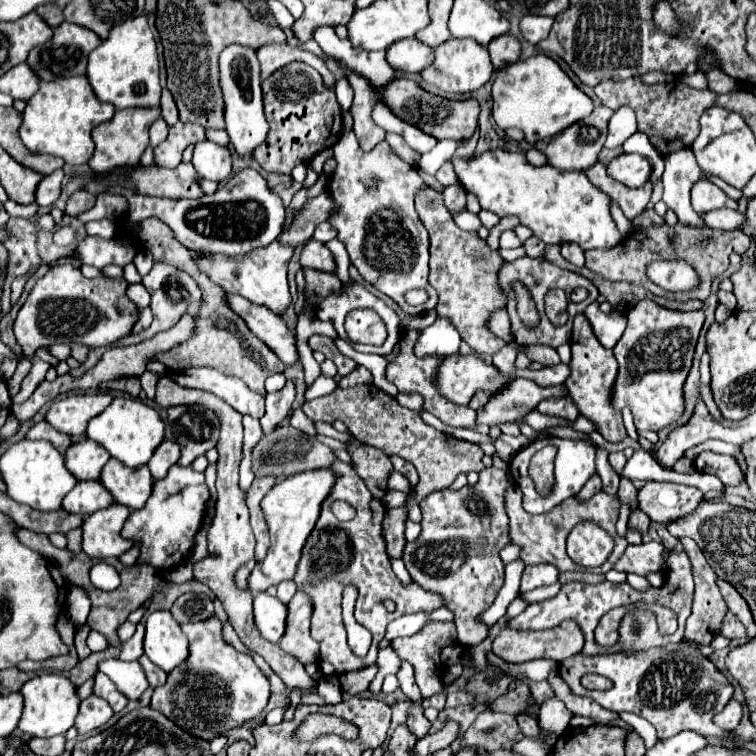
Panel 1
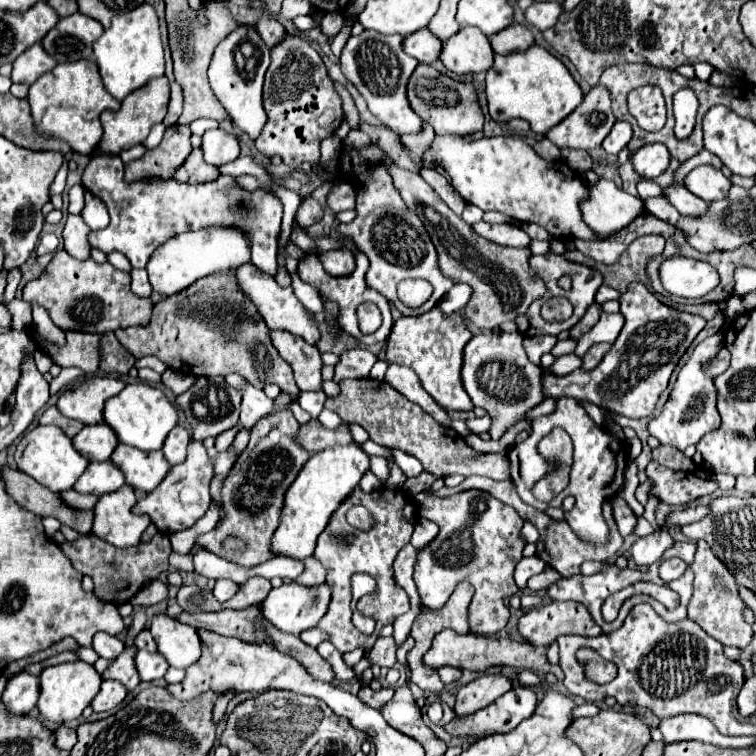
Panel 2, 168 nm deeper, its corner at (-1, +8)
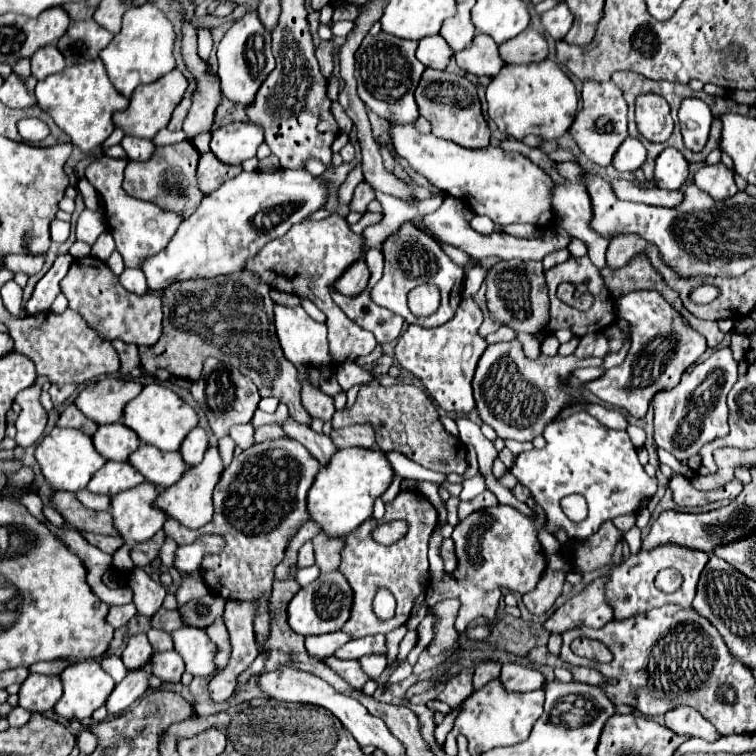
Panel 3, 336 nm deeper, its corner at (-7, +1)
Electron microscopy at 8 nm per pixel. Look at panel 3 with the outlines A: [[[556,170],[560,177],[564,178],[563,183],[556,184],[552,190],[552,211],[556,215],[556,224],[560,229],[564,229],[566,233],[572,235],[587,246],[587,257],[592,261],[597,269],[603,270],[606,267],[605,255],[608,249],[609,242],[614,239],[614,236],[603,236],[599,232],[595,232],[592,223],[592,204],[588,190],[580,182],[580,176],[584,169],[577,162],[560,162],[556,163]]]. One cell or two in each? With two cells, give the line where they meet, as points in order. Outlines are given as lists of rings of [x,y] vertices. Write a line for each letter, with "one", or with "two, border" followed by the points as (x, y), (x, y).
A: one

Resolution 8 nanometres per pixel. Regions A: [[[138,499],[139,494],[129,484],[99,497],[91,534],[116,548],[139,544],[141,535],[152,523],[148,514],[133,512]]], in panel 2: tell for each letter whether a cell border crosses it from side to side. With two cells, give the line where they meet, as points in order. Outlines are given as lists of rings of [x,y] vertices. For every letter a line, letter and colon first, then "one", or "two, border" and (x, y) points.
A: one

